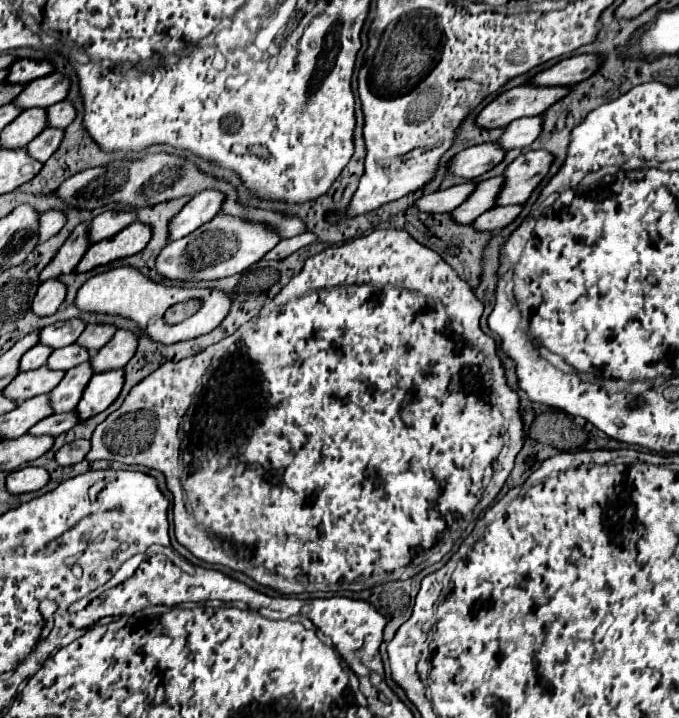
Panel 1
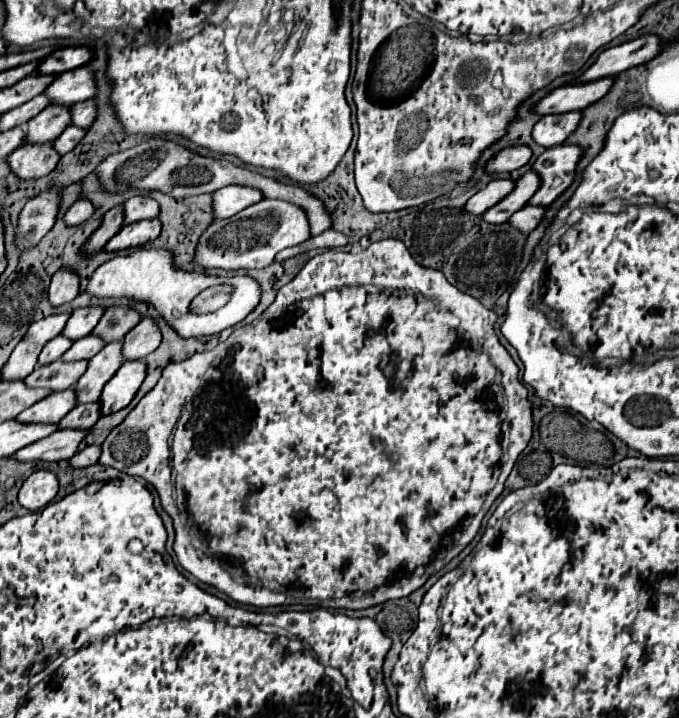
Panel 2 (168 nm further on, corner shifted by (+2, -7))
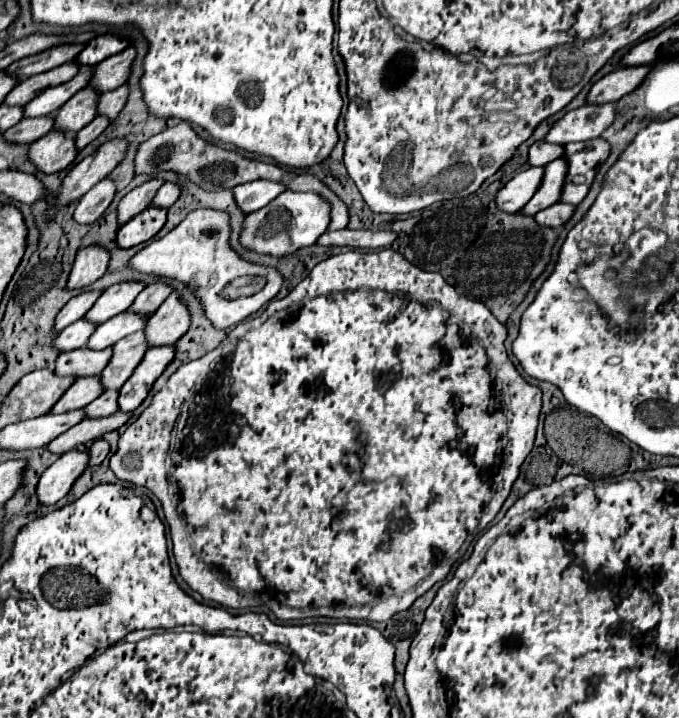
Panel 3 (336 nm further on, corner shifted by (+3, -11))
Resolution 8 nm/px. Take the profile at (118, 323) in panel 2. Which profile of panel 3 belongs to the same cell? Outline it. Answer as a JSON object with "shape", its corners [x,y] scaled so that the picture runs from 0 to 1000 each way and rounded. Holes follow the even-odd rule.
{"shape":[[[228,393],[228,396],[219,396],[202,415],[199,421],[193,423],[190,435],[228,435],[240,421],[243,415],[255,407],[255,398],[249,396],[240,396],[240,393]]]}

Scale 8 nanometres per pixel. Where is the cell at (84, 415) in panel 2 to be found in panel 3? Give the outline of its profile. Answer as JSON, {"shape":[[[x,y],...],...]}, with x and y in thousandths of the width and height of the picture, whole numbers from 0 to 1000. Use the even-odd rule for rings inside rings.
{"shape":[[[155,543],[143,557],[137,557],[125,568],[128,582],[146,582],[146,579],[169,577],[172,574],[172,552],[175,552],[175,543]]]}

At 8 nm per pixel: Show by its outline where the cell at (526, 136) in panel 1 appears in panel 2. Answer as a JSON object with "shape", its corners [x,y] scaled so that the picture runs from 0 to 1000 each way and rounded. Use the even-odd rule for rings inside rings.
{"shape":[[[831,156],[798,162],[784,178],[784,195],[801,206],[822,203],[839,189],[854,170],[854,156]]]}

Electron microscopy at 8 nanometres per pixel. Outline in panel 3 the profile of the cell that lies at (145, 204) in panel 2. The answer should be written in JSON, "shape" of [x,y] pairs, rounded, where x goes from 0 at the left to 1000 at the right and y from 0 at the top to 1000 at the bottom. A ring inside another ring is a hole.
{"shape":[[[243,253],[243,256],[240,256],[240,259],[234,262],[231,273],[225,276],[222,287],[234,287],[234,290],[249,290],[249,287],[255,287],[255,284],[261,281],[264,270],[267,270],[267,262],[264,262],[261,256],[255,256],[255,253]]]}

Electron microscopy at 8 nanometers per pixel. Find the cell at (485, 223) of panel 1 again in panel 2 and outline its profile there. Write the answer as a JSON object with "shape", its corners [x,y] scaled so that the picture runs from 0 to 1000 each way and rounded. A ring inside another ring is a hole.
{"shape":[[[772,287],[763,295],[757,295],[757,301],[751,301],[745,312],[751,312],[754,318],[763,318],[769,326],[778,326],[792,315],[798,298],[801,298],[798,287]]]}

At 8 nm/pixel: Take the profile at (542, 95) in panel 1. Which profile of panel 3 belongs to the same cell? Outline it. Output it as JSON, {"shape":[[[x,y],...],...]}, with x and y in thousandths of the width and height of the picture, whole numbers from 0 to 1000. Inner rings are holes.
{"shape":[[[920,92],[888,106],[882,114],[873,117],[865,139],[870,145],[891,145],[891,142],[915,139],[915,134],[932,128],[932,123],[938,123],[938,117],[950,111],[950,106],[956,103],[956,95],[959,92]]]}

